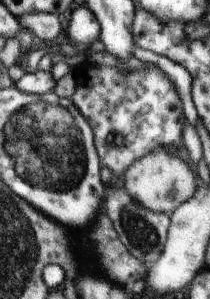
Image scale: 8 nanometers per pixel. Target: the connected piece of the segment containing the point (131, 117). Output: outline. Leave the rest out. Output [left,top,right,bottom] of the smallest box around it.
[70,62,183,182]

